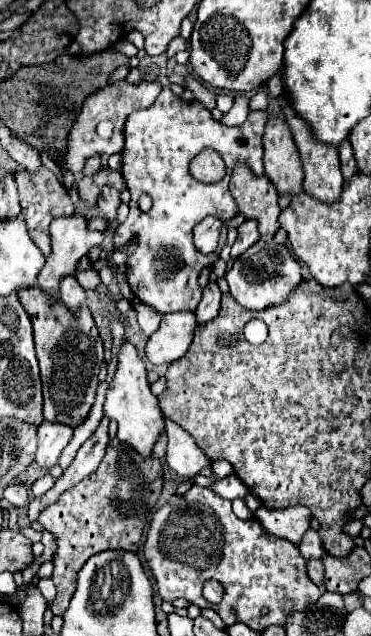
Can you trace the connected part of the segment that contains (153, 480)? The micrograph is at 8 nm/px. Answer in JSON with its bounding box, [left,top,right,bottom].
[38,422,164,614]

